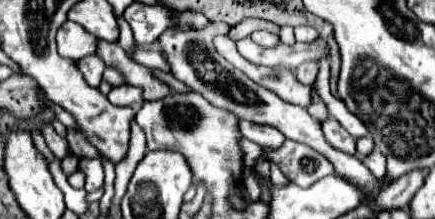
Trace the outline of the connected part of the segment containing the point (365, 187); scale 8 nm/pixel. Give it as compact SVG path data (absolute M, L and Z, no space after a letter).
M208 23L202 29L170 27L168 31L164 31L164 35L160 35L160 39L158 39L158 45L162 49L162 55L166 57L166 63L170 65L170 73L178 81L182 81L188 89L192 89L192 91L200 93L204 99L208 99L212 105L216 105L220 109L228 109L228 111L236 113L240 119L246 119L246 121L252 121L258 125L276 127L278 131L284 133L286 139L300 141L300 143L320 151L334 165L334 175L348 179L348 183L352 183L354 187L360 187L360 191L368 191L368 195L372 195L372 199L376 199L376 195L380 193L380 191L376 191L376 187L380 187L380 181L368 171L368 167L356 155L336 151L324 139L322 125L310 117L308 109L280 99L276 93L254 83L250 77L246 77L242 71L232 67L222 55L216 53L214 37L220 33L228 33L228 31L230 31L230 27L226 23Z

